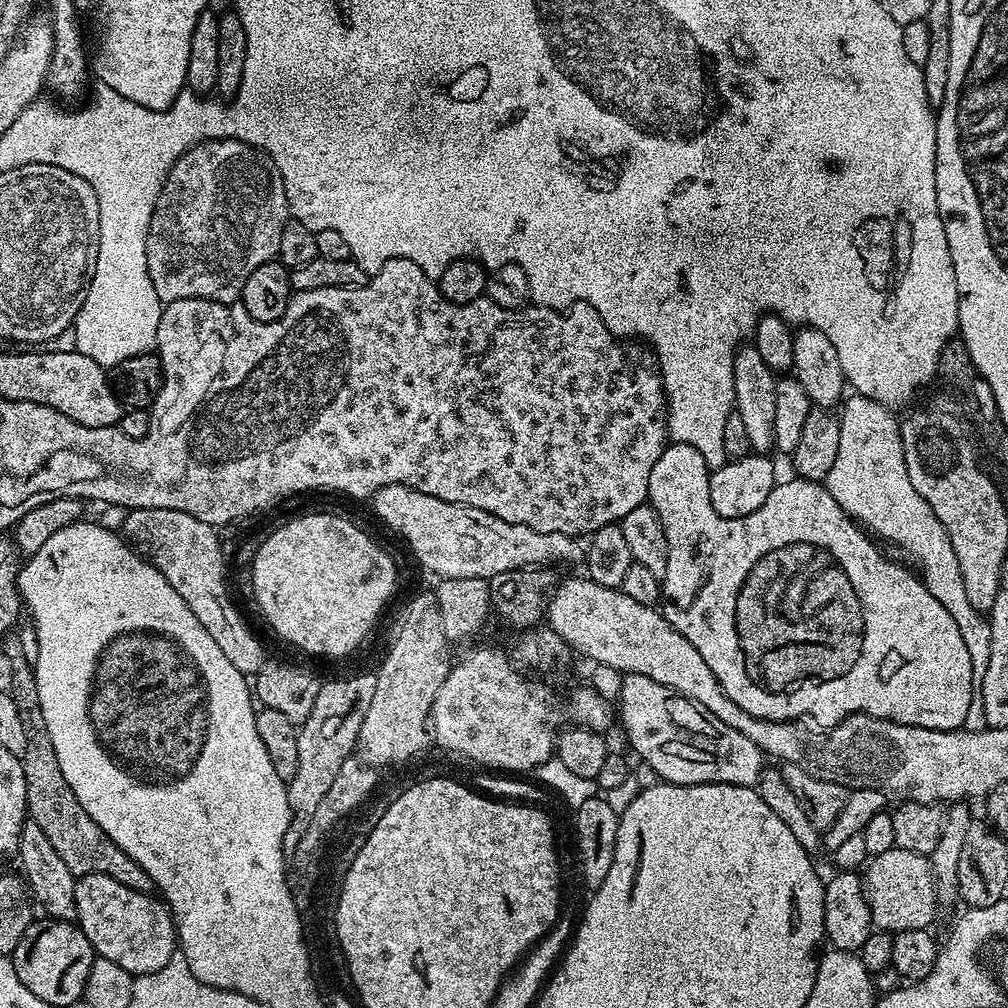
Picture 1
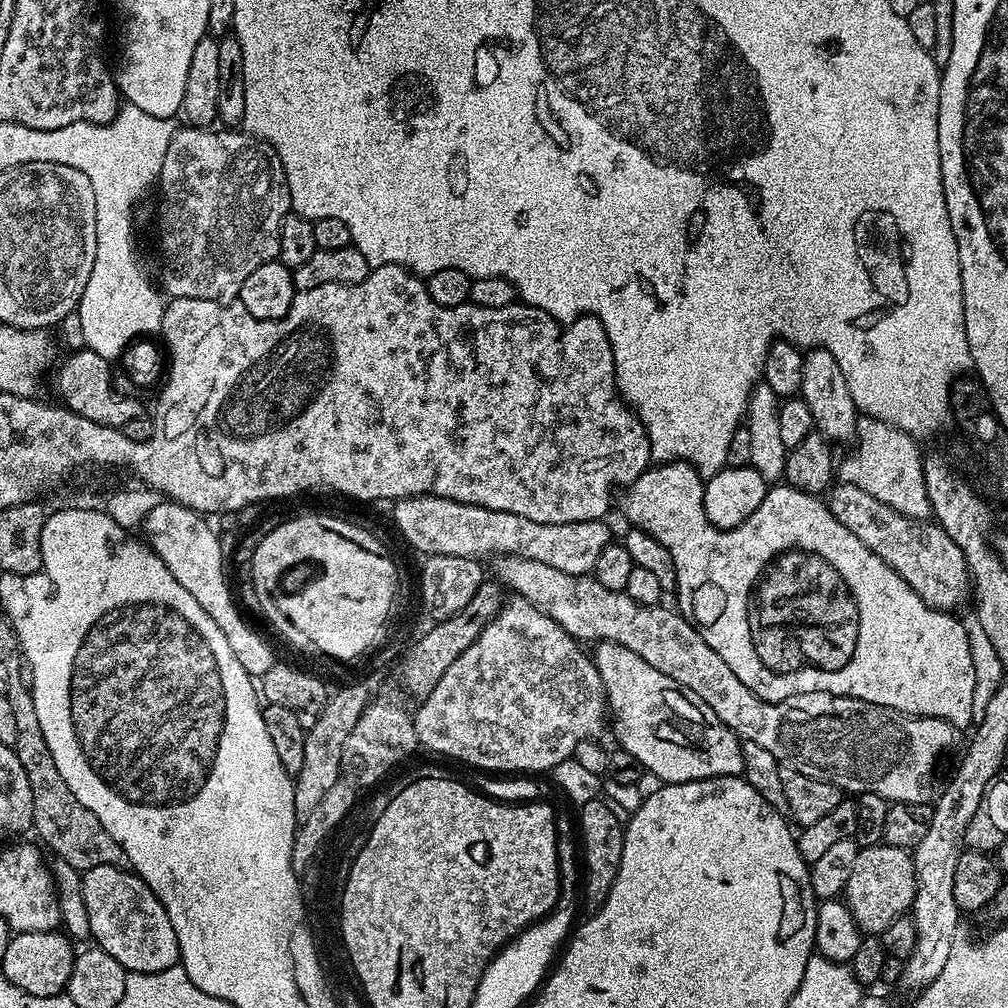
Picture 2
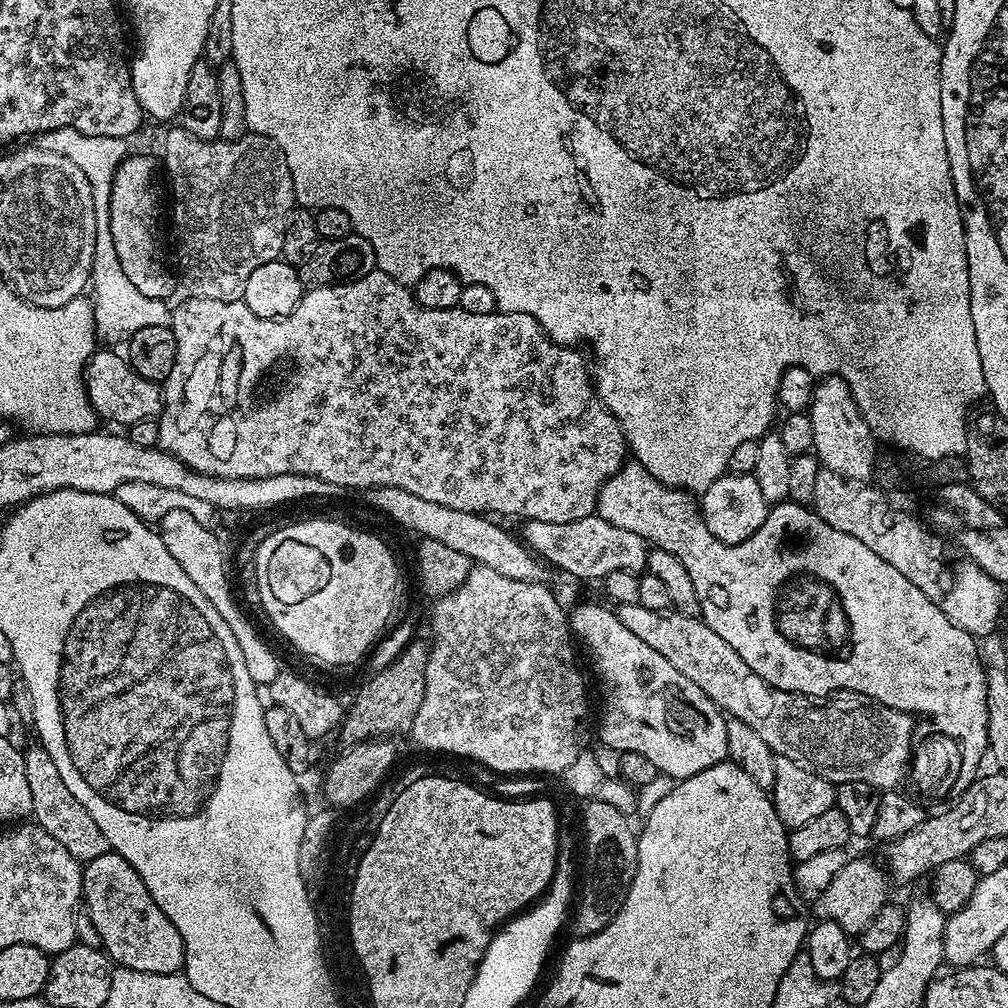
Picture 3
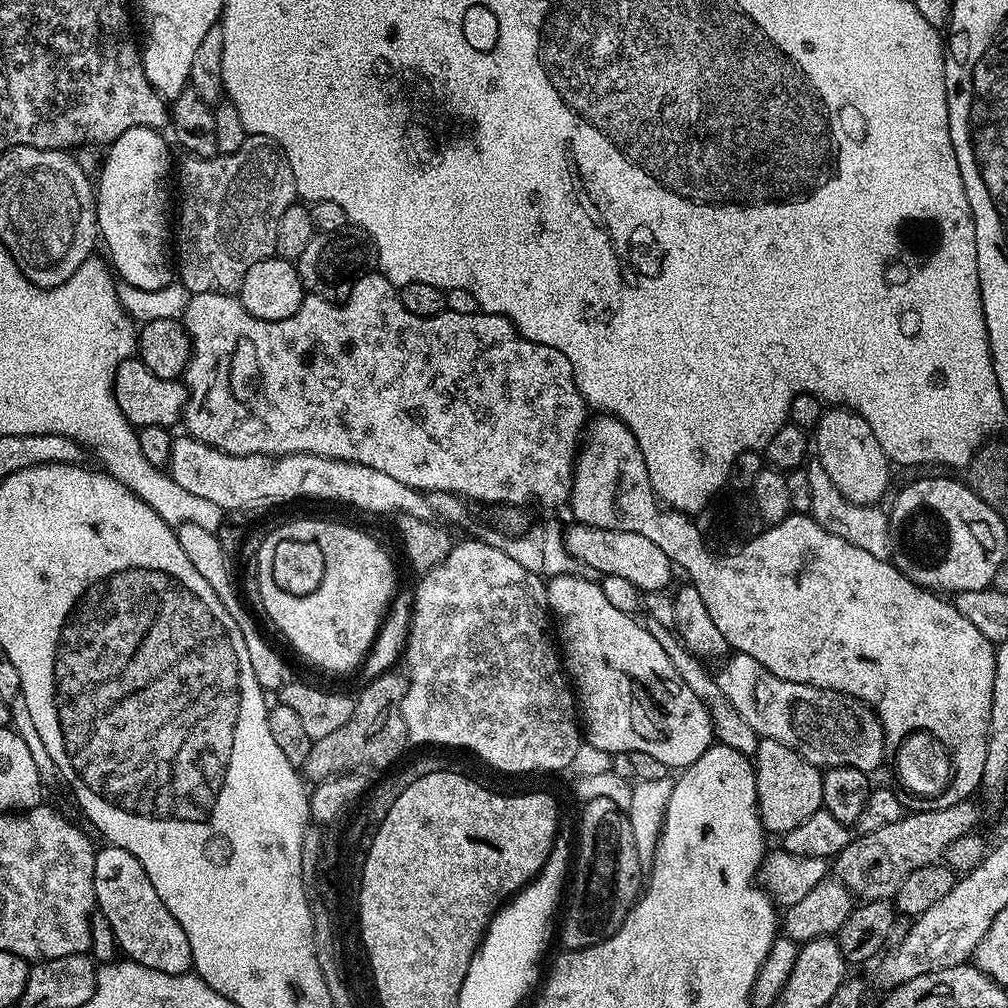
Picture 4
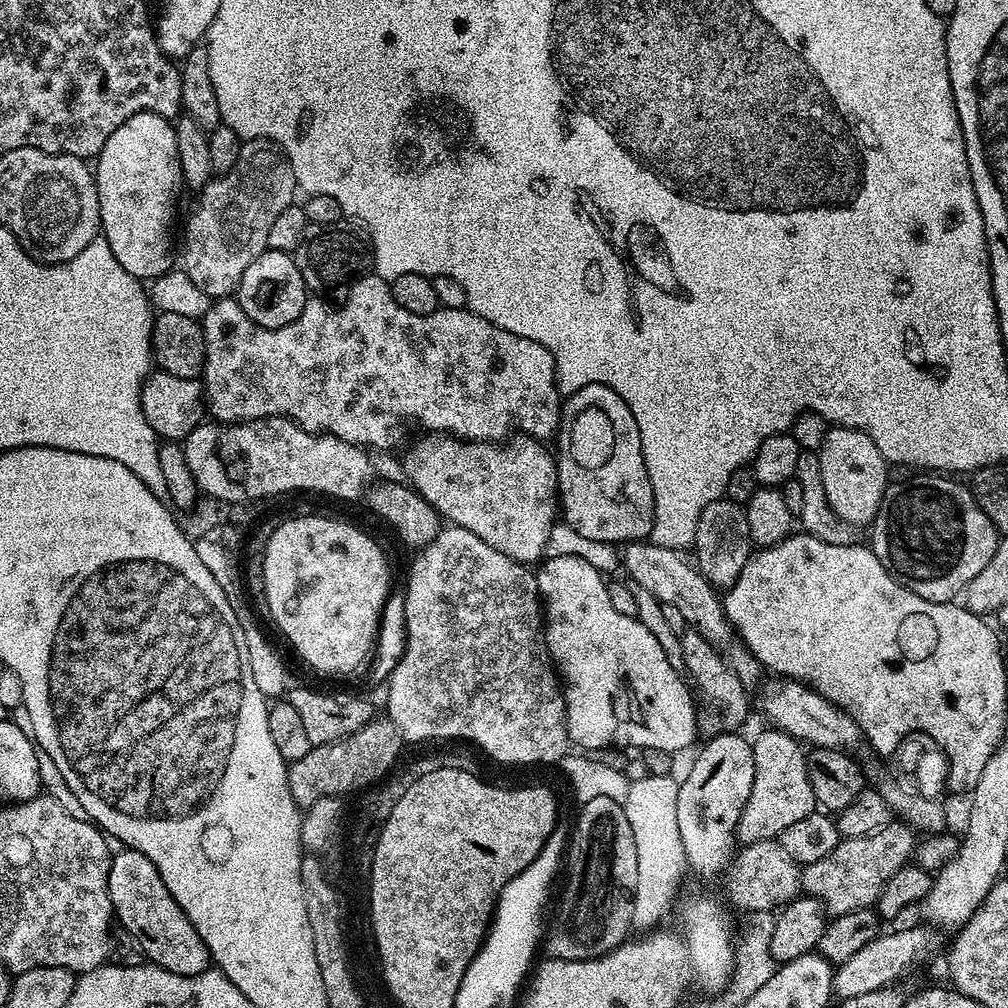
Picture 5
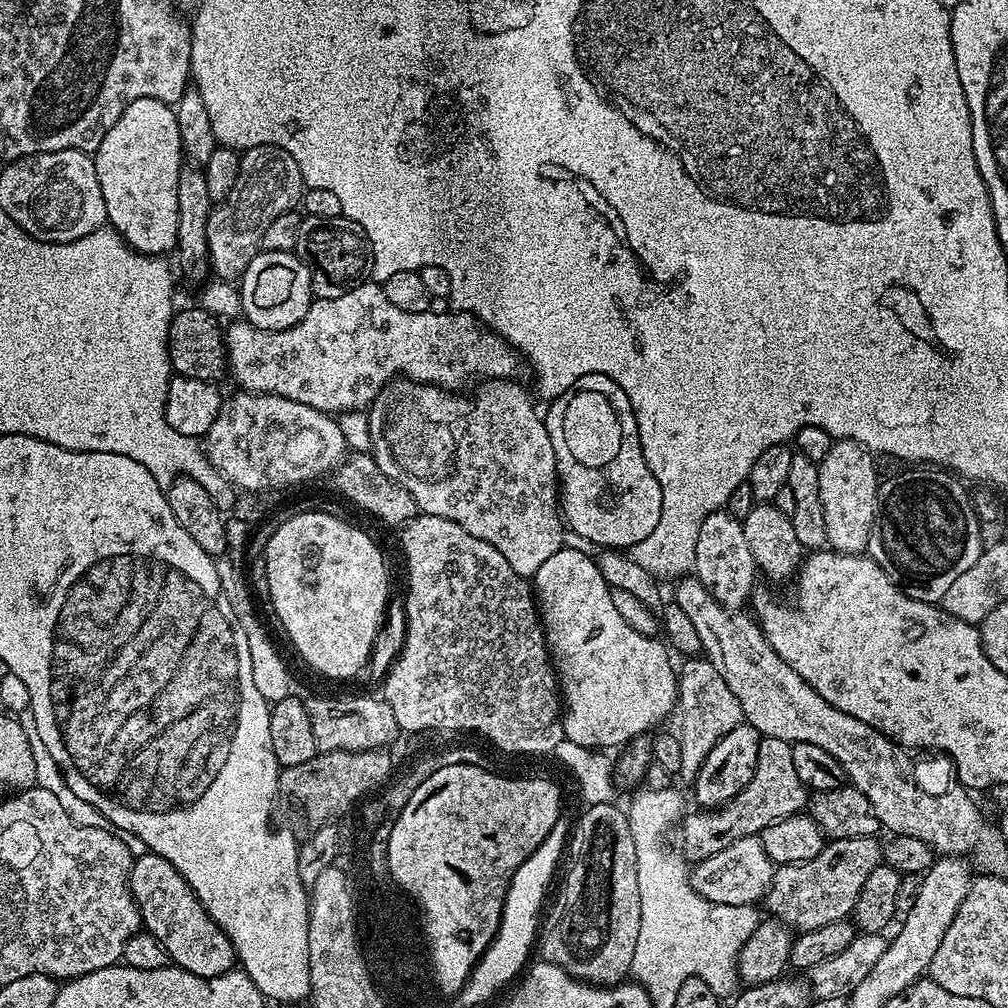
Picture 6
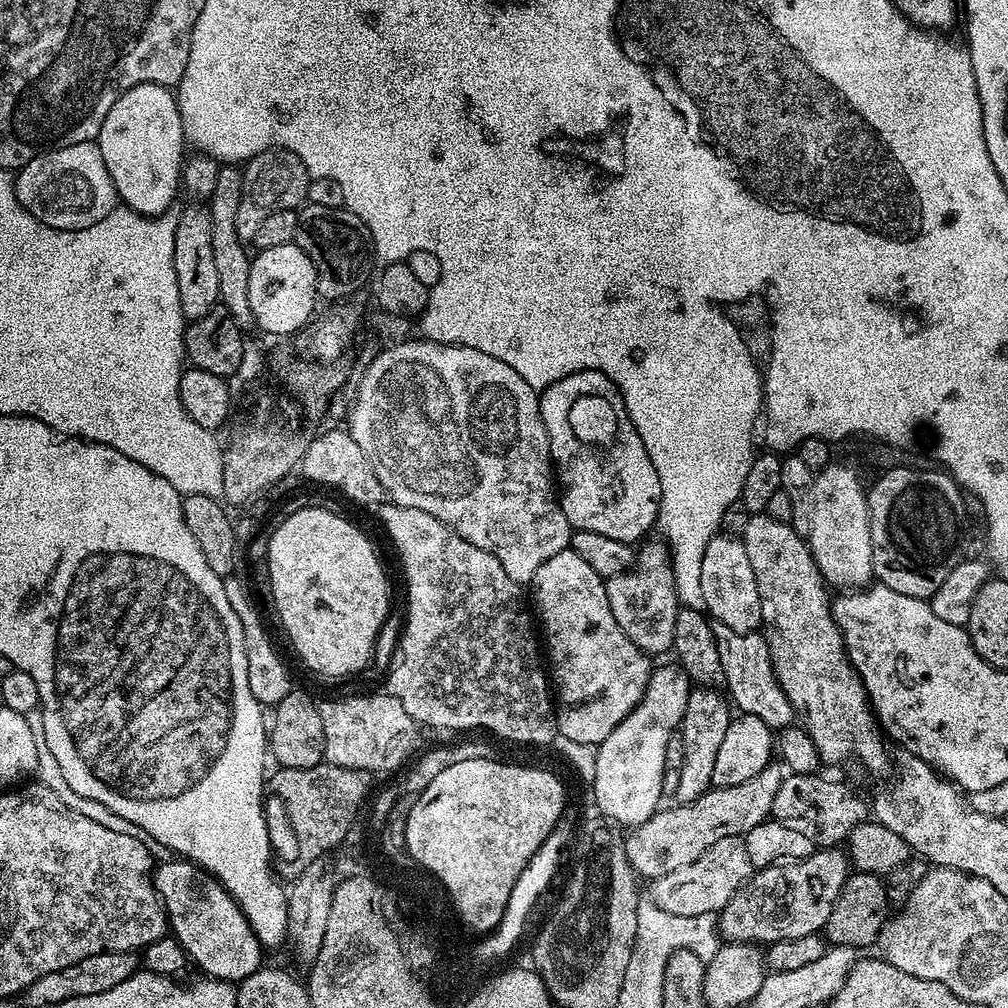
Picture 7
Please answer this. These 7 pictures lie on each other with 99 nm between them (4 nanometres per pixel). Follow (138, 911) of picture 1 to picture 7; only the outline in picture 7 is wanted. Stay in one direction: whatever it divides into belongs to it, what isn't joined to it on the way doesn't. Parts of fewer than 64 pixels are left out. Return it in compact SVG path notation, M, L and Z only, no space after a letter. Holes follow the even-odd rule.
M168 858L165 864L157 863L154 868L154 883L160 901L164 903L164 912L168 916L171 935L181 944L187 959L201 968L205 977L214 980L239 982L254 974L265 963L265 949L256 932L245 918L244 912L236 904L236 899L219 884L216 878L203 868L183 858Z

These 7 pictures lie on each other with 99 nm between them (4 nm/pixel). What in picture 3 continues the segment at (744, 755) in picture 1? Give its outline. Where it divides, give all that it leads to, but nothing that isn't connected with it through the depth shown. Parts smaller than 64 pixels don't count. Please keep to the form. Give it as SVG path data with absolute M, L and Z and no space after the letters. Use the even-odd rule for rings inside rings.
M580 604L570 612L572 635L588 647L592 655L592 664L604 683L604 709L600 712L600 741L605 748L613 748L621 752L642 754L654 762L657 773L672 777L679 782L706 770L715 764L723 764L728 760L726 746L725 713L716 707L690 678L678 674L658 650L650 650L646 642L630 634L626 626L622 626L619 615L607 612L596 604Z

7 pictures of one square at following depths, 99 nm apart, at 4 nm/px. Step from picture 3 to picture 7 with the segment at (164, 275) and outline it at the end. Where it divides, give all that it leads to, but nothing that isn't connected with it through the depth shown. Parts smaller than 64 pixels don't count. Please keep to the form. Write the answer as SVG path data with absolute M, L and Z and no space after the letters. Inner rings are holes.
M139 84L126 90L110 106L98 143L123 207L143 216L163 216L173 207L172 199L182 188L186 159L184 127L173 89Z

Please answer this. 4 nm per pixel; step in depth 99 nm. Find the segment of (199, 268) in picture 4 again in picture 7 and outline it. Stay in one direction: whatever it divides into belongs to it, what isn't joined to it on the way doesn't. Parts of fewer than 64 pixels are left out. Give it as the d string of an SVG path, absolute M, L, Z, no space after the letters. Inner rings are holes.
M271 148L247 161L242 168L242 198L238 202L238 238L251 242L254 234L269 214L278 210L296 210L307 201L308 181L310 179L306 166L293 152L285 148Z

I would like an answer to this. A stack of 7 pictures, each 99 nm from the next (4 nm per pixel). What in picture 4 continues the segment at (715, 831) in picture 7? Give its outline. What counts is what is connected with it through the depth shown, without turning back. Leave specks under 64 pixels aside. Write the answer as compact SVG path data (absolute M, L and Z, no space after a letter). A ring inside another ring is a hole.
M761 739L756 768L756 803L760 806L760 821L764 824L765 833L783 834L794 830L794 826L806 822L810 814L823 809L821 769L806 762L806 758L790 750L790 746Z

